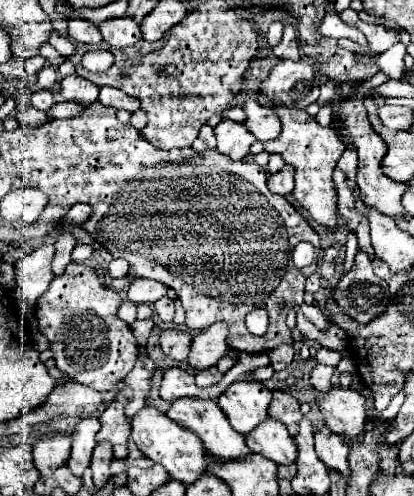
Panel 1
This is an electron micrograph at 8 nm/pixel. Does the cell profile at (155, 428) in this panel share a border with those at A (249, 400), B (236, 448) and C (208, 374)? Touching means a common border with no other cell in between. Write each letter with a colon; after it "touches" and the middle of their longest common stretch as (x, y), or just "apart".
A: apart
B: touches (189, 429)
C: apart

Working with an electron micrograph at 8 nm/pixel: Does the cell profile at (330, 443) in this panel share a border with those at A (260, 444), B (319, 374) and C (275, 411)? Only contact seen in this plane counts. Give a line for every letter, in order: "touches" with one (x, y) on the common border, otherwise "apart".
A: apart
B: apart
C: apart

